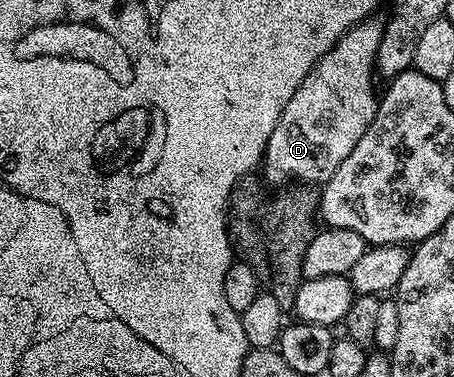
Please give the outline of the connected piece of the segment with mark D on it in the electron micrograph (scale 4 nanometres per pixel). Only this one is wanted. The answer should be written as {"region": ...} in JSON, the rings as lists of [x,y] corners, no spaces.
{"region":[[[364,20],[349,28],[337,40],[334,47],[325,56],[319,58],[318,64],[301,80],[301,88],[293,92],[289,104],[285,104],[285,112],[281,112],[281,120],[277,120],[277,128],[273,128],[273,136],[269,136],[267,153],[263,156],[261,170],[267,173],[266,181],[272,182],[275,188],[283,188],[288,184],[322,184],[328,182],[337,172],[341,160],[353,152],[357,140],[365,136],[365,128],[375,115],[377,90],[371,81],[376,81],[375,53],[381,44],[383,22]]]}

